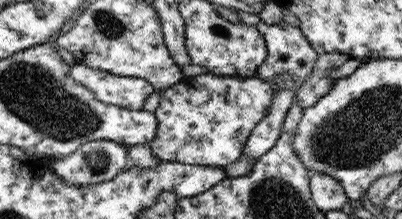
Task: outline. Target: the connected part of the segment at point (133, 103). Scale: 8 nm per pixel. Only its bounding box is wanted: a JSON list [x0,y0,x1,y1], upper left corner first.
[72,64,156,110]

